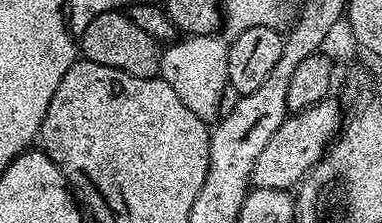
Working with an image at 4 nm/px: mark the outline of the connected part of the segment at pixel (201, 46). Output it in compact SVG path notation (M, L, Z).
M218 34L186 36L162 50L160 76L176 91L181 102L207 124L217 123L219 119L220 96L227 84L229 51L227 39Z

